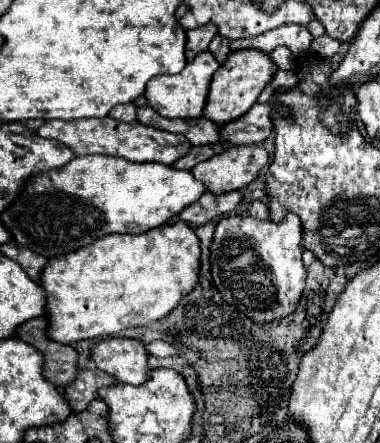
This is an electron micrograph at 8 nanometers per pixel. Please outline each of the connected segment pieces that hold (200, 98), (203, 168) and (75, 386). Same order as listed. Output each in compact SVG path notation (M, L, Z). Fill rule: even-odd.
M204 51L204 53L198 53L194 57L192 63L188 63L180 73L176 75L160 75L160 77L154 77L152 81L148 81L146 85L146 101L152 109L156 109L162 117L168 117L168 119L176 119L176 117L202 117L202 111L204 111L204 105L206 105L206 95L208 95L208 87L210 87L210 81L212 81L212 75L214 71L218 69L218 61L212 57L210 51Z
M262 145L228 147L224 153L214 155L192 169L192 175L212 195L222 195L246 187L256 179L268 161L268 151Z
M84 369L78 373L78 377L64 387L64 397L72 411L80 413L86 409L86 405L96 399L98 389L112 385L114 379L108 373L102 373L100 369Z

